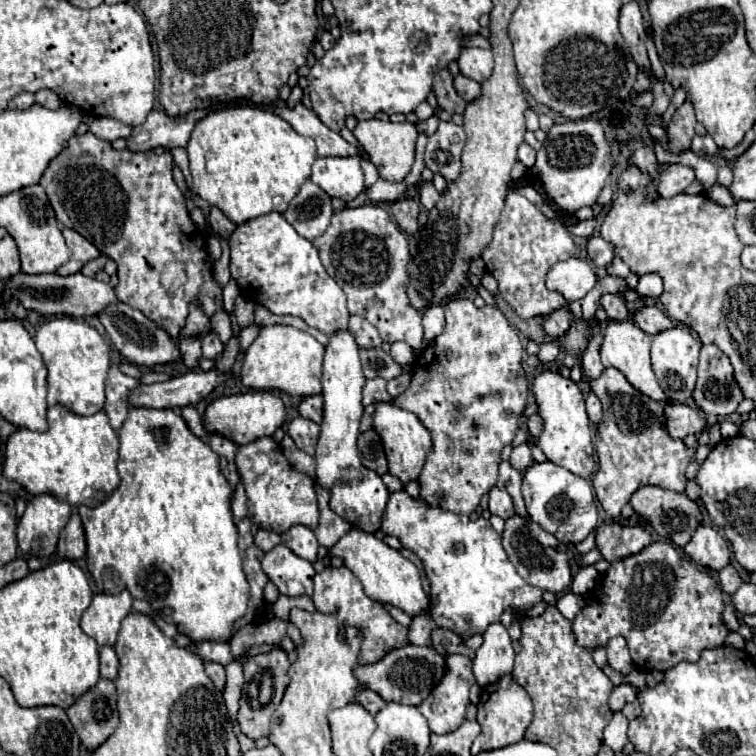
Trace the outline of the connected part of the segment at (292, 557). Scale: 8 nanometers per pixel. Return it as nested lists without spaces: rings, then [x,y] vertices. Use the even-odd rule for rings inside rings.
[[[275,545],[269,553],[263,557],[263,571],[267,577],[277,585],[277,589],[283,595],[289,595],[289,591],[295,591],[293,587],[289,589],[289,581],[297,581],[303,589],[299,595],[313,595],[313,577],[315,569],[311,563],[295,555],[289,547],[285,545]]]

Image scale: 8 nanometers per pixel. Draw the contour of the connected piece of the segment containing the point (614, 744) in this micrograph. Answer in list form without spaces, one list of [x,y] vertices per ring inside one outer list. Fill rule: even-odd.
[[[617,711],[611,719],[611,723],[605,727],[605,739],[603,743],[607,743],[613,751],[621,751],[623,745],[627,743],[627,719],[621,711]]]

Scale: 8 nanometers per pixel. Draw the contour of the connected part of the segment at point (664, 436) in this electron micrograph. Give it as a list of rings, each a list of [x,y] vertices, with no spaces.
[[[615,367],[605,369],[603,375],[591,383],[591,391],[595,391],[603,403],[603,419],[597,425],[595,443],[599,469],[593,475],[593,487],[607,517],[617,519],[631,495],[645,485],[683,493],[687,483],[685,469],[695,457],[695,449],[687,447],[683,439],[675,439],[667,433],[663,413],[665,401],[655,401],[637,391]]]

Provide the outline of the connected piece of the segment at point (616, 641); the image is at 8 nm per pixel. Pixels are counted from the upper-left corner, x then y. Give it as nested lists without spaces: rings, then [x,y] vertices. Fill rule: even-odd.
[[[623,637],[609,639],[607,645],[605,645],[605,649],[607,649],[607,661],[609,661],[609,665],[615,671],[627,675],[627,673],[631,673],[635,669],[633,661],[631,661],[631,655],[629,655],[629,647],[627,647],[627,643],[625,643]]]

